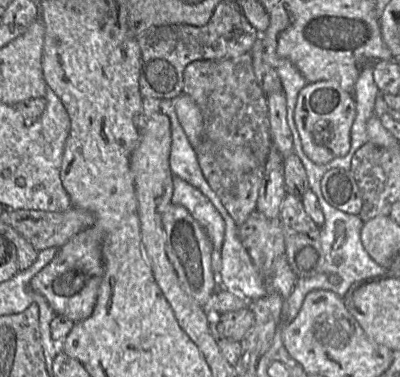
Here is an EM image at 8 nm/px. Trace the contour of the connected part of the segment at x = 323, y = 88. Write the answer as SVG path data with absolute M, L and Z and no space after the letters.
M338 82L307 83L298 94L294 111L294 122L305 155L318 165L345 156L351 147L351 127L355 117L355 100Z

